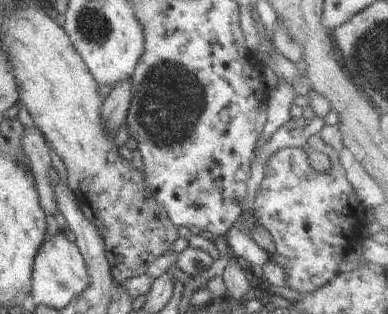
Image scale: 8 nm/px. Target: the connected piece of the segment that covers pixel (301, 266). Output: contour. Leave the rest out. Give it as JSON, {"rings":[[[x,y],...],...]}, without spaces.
{"rings":[[[319,134],[312,135],[306,142],[306,145],[310,148],[310,150],[316,150],[316,152],[326,153],[328,158],[330,158],[331,168],[328,172],[316,171],[308,162],[308,157],[306,156],[306,152],[301,147],[284,147],[283,149],[277,150],[275,153],[272,153],[269,156],[269,159],[266,161],[264,165],[264,176],[262,182],[259,186],[259,191],[253,200],[253,208],[255,215],[257,216],[258,222],[260,226],[264,229],[268,230],[270,234],[272,234],[273,241],[276,244],[277,251],[280,252],[281,258],[280,262],[282,264],[282,268],[284,269],[284,273],[286,277],[288,277],[288,282],[292,289],[298,290],[302,294],[311,293],[315,290],[318,290],[321,286],[324,286],[327,282],[330,282],[336,274],[340,273],[339,266],[342,263],[340,256],[342,253],[345,253],[348,248],[351,248],[355,244],[361,244],[362,241],[358,241],[358,232],[362,230],[362,226],[367,224],[366,218],[364,218],[364,209],[360,199],[357,197],[357,194],[354,192],[348,177],[346,176],[346,171],[341,166],[339,162],[339,153],[337,150],[334,150]]]}

